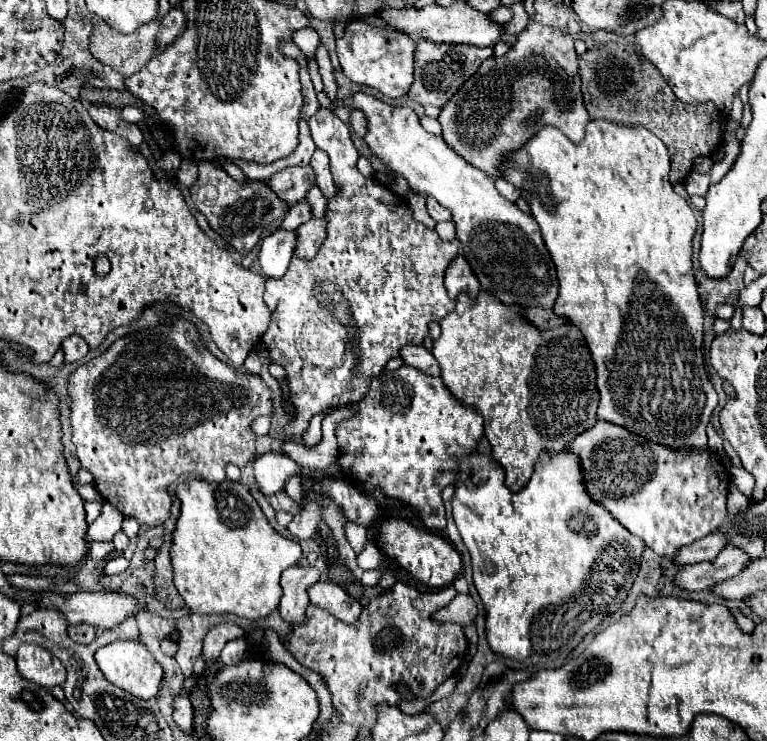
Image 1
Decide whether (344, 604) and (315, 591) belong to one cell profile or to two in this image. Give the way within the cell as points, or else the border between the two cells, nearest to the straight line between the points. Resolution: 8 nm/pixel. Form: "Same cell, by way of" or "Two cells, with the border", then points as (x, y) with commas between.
Same cell, by way of (342, 606), (326, 591)

